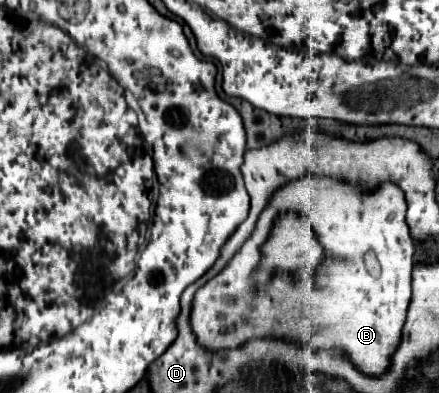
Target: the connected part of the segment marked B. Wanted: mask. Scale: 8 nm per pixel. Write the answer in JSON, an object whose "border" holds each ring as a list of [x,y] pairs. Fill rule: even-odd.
{"border":[[[306,174],[298,180],[286,182],[270,196],[252,236],[240,246],[226,268],[196,292],[190,310],[192,334],[196,336],[198,344],[204,346],[204,350],[232,350],[234,346],[238,348],[252,338],[278,338],[284,342],[296,342],[312,352],[336,348],[358,372],[366,376],[382,376],[388,372],[392,356],[402,342],[402,328],[412,300],[412,268],[414,240],[406,224],[406,198],[404,192],[394,186],[394,182],[382,182],[374,190],[364,190],[362,186],[352,186],[336,178]],[[284,210],[306,216],[318,234],[318,242],[322,242],[322,248],[328,252],[328,260],[318,272],[318,288],[308,282],[296,282],[286,274],[278,274],[266,284],[264,292],[252,294],[250,282],[262,258],[260,246],[270,236],[274,218]]]}

